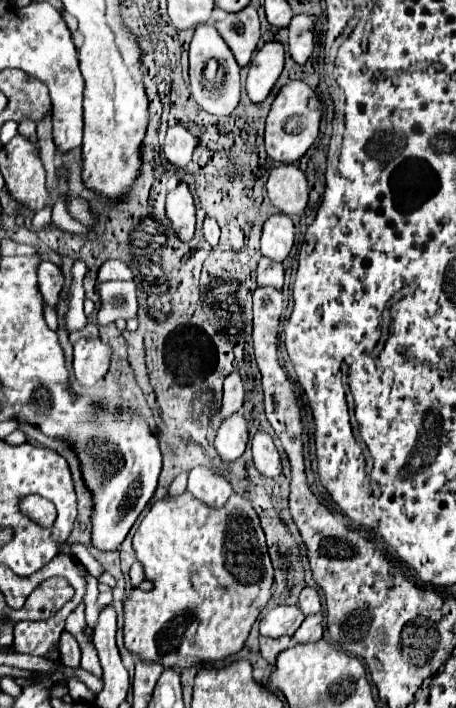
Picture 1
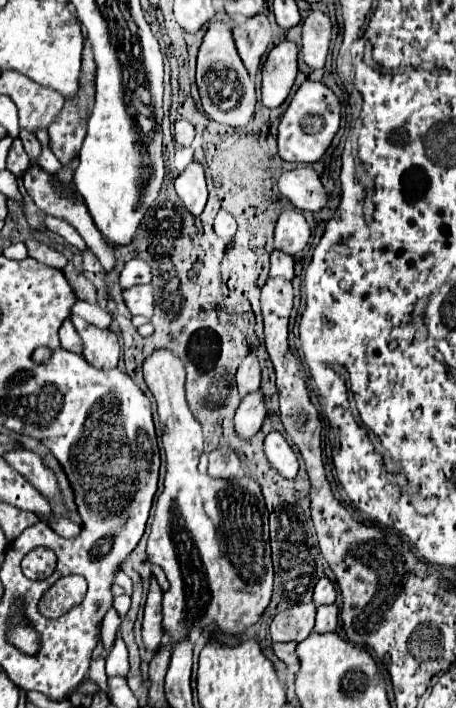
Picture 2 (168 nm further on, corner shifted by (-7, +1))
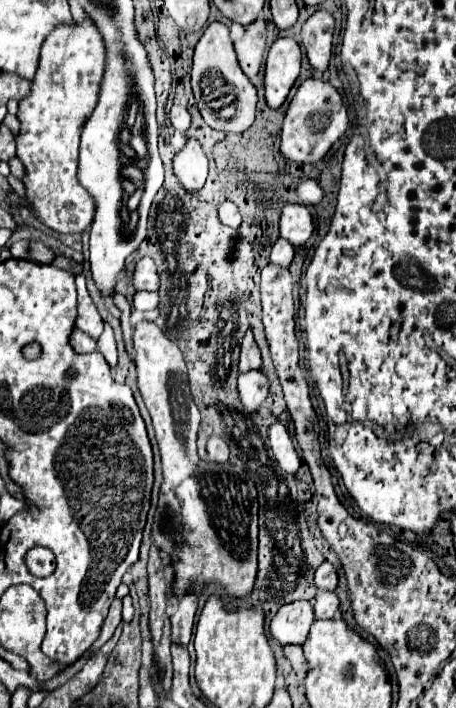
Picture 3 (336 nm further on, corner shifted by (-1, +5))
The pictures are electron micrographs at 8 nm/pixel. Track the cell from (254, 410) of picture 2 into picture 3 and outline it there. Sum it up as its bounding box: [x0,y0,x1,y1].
[239,369,269,411]

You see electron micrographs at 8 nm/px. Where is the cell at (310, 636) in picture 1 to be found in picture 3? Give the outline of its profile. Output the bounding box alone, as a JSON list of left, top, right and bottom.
[315,591,339,619]

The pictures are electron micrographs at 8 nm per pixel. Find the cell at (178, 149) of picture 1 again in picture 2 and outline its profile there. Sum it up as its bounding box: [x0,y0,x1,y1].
[173,119,195,147]

